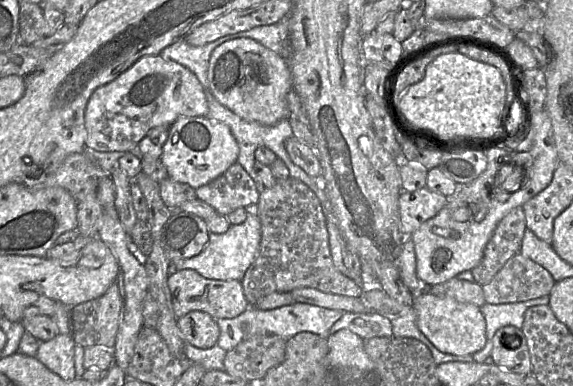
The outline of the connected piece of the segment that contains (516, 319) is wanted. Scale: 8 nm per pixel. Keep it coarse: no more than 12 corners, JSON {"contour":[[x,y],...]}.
{"contour":[[549,295],[523,302],[485,303],[486,344],[473,354],[484,363],[490,356],[499,328],[521,329],[526,310],[548,305]]}

